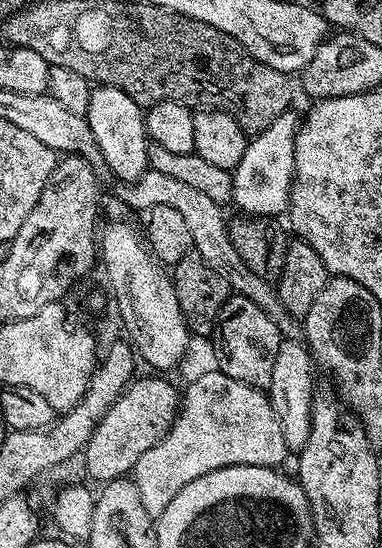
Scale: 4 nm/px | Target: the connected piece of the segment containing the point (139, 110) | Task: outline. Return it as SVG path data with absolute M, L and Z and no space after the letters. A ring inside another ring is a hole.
M97 85L92 91L88 105L87 119L90 132L94 132L94 140L104 156L104 163L119 181L124 184L136 182L149 169L148 165L148 133L144 123L145 107L139 106L122 88Z

